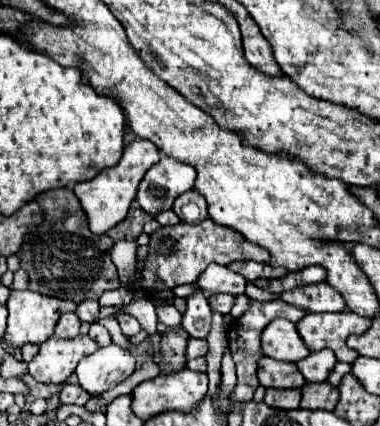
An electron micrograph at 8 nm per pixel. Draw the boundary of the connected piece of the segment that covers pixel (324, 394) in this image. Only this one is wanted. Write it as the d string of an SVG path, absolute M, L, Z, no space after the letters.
M329 382L321 384L305 384L301 388L303 398L301 398L301 408L305 410L333 410L335 404L339 402L339 388L331 386Z

